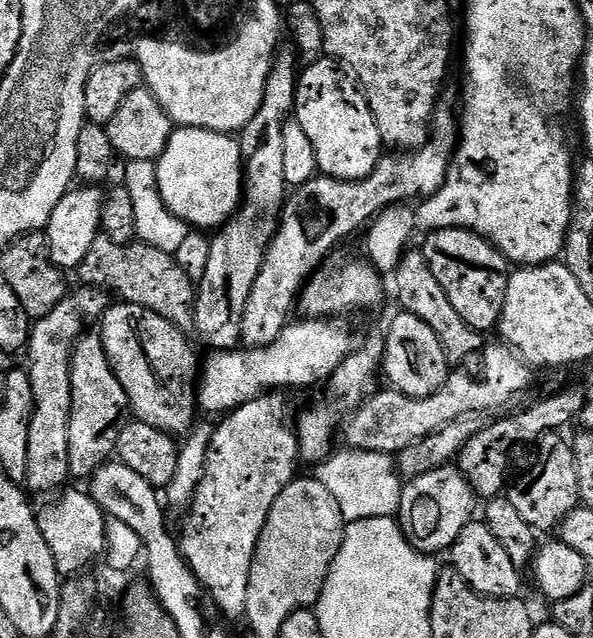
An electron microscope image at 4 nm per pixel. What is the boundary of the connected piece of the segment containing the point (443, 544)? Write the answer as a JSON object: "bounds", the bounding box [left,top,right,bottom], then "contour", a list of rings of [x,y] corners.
{"bounds":[396,464,476,555],"contour":[[[449,464],[419,477],[409,478],[403,484],[396,520],[416,552],[427,555],[445,554],[456,543],[460,531],[464,531],[464,527],[475,520],[474,501],[476,502],[476,494],[468,479],[464,479],[457,467]]]}

